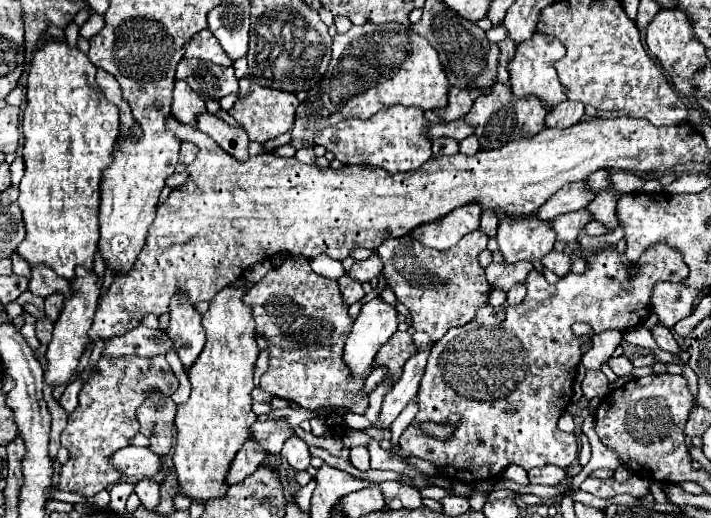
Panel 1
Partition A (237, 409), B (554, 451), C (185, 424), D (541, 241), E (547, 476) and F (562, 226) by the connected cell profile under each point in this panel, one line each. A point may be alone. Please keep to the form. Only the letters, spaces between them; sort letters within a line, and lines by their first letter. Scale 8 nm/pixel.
A C
B
D
E
F

